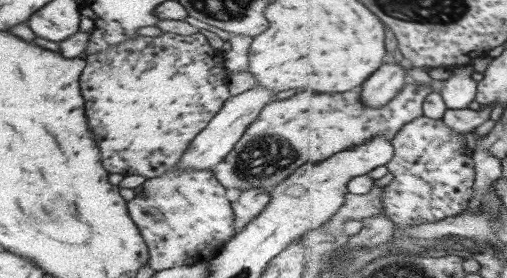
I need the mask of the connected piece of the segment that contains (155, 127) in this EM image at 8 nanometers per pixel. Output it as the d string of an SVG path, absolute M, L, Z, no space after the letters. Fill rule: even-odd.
M162 33L159 36L133 36L125 44L105 52L85 56L84 68L79 75L79 90L85 102L87 126L93 134L93 142L99 148L101 166L111 174L121 176L145 176L150 179L177 164L191 140L215 116L221 104L230 96L228 72L224 69L224 54L212 48L201 33L179 36Z

